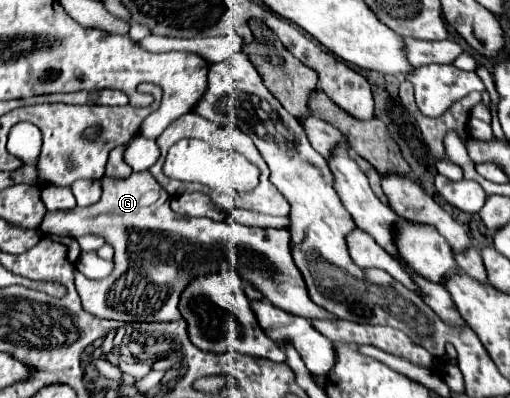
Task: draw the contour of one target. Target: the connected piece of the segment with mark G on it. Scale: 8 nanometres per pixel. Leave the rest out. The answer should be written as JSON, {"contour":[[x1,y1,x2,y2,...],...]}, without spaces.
{"contour":[[149,171,131,173,127,179,115,177,101,179,102,195,93,207,75,207,69,211,55,211,47,213,41,231,47,235,101,235,115,247,115,269,103,281,89,281,82,273,75,269,74,283,83,301,83,309,101,319,115,319,125,323,163,323,163,321,177,321,177,303,179,293,187,287,191,277,203,273,215,273,221,267,233,267,243,281,251,281,269,301,281,307,287,313,305,317,305,319,331,319,323,307,315,305,309,299,305,281,291,257,291,235,287,229,259,229,259,227,245,227,235,223,233,219,227,221,213,221,213,219,189,219,181,217,171,211,167,191,153,179]]}

